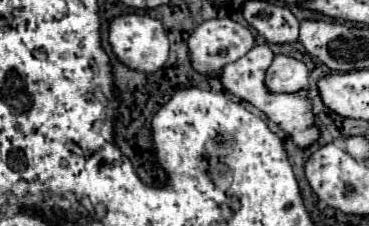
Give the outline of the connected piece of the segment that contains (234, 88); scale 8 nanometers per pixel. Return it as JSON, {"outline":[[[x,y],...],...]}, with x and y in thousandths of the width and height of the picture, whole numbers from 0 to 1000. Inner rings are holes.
{"outline":[[[694,199],[656,261],[607,288],[607,305],[602,305],[591,350],[596,350],[596,367],[607,376],[612,403],[623,403],[629,420],[650,429],[656,447],[683,456],[732,535],[743,535],[759,571],[770,571],[770,588],[797,624],[802,650],[835,659],[867,606],[867,580],[856,562],[856,509],[846,491],[840,403],[835,394],[813,394],[802,412],[737,412],[737,403],[726,403],[721,367],[715,367],[715,332],[721,332],[721,305],[732,296],[737,261],[743,261],[743,235],[737,235],[737,217],[726,199]]]}

